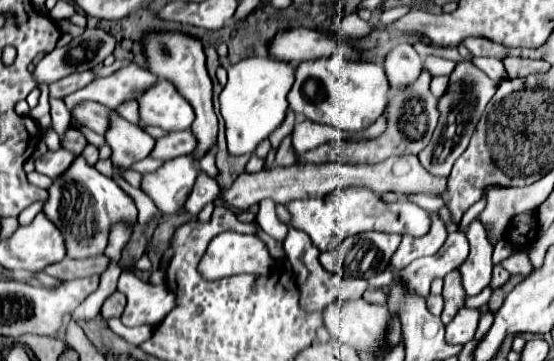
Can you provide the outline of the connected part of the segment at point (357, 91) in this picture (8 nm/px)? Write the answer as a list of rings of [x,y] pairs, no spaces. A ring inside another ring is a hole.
[[[321,59],[313,63],[301,63],[297,67],[295,77],[297,79],[287,97],[289,107],[315,123],[333,125],[341,131],[357,133],[371,127],[387,107],[391,85],[387,81],[383,65],[379,63],[349,63],[343,59]]]

